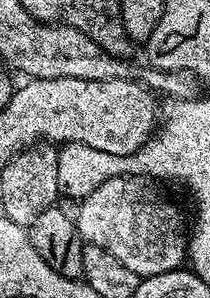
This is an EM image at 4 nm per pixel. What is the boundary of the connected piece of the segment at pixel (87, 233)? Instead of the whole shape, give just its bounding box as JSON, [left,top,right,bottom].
[74,176,189,279]

